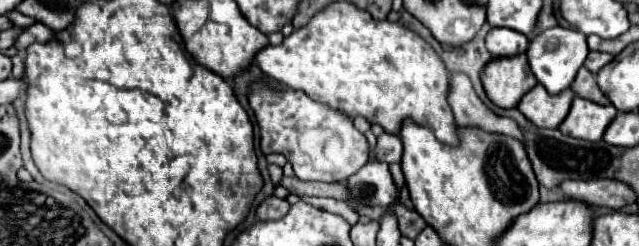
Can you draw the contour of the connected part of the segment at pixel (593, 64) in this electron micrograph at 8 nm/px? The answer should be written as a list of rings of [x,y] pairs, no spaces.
[[[590,51],[588,53],[588,57],[586,57],[586,63],[584,63],[584,67],[586,69],[590,69],[594,75],[606,65],[606,63],[610,63],[614,59],[614,55],[612,53],[600,53],[600,51]]]

